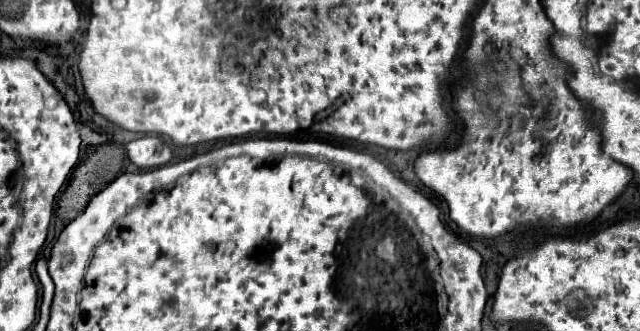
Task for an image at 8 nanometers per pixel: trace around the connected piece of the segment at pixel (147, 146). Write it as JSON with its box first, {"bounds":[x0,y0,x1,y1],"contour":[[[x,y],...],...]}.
{"bounds":[125,137,171,169],"contour":[[[141,137],[125,145],[127,157],[139,169],[155,169],[165,165],[171,159],[171,149],[159,137]]]}

